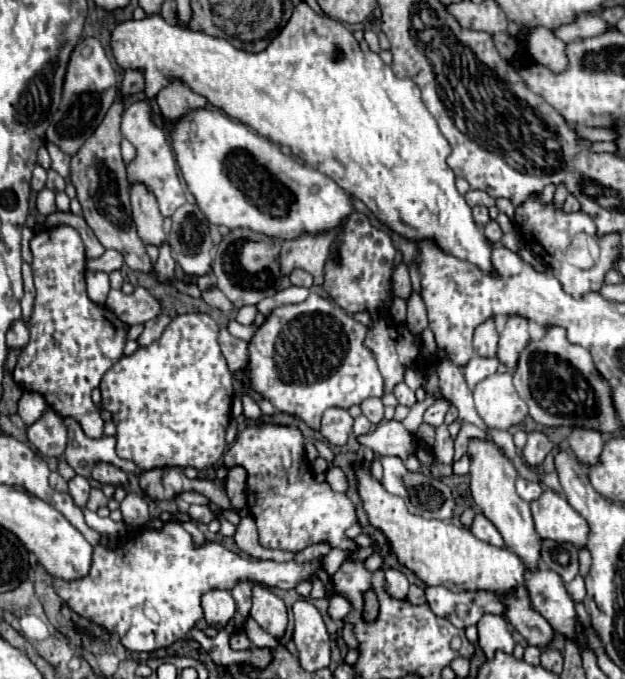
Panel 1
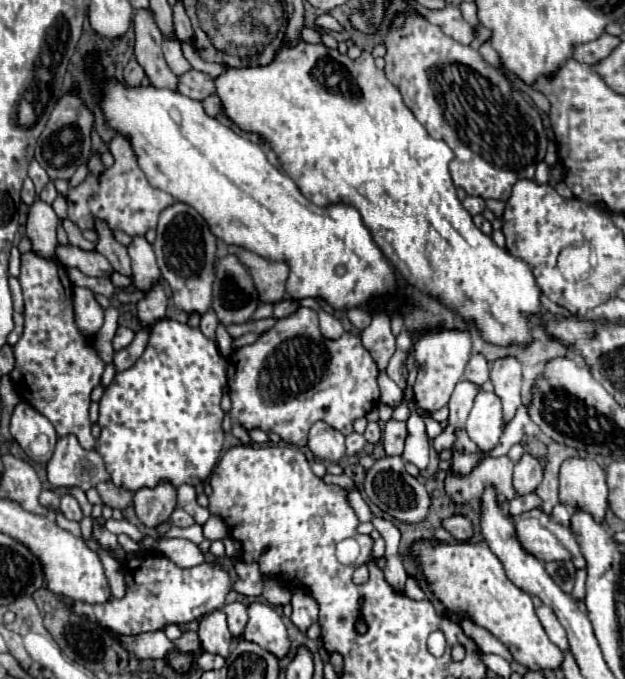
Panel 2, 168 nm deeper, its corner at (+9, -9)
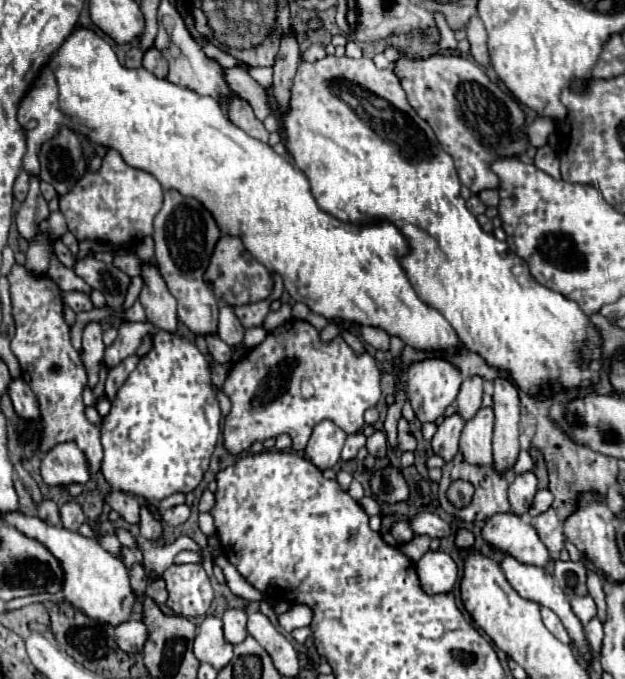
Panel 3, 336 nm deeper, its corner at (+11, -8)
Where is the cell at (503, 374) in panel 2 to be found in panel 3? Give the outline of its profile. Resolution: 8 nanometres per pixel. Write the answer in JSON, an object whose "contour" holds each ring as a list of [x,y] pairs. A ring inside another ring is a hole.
{"contour":[[[496,378],[494,380],[494,414],[496,414],[496,426],[494,426],[494,468],[498,474],[506,474],[514,468],[520,452],[520,440],[518,440],[518,422],[520,422],[520,398],[518,388],[506,380]]]}

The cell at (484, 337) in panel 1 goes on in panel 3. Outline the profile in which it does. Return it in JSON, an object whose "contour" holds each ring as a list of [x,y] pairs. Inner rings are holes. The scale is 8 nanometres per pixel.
{"contour":[[[478,376],[464,378],[456,404],[458,404],[458,414],[464,420],[474,418],[482,406],[482,378],[478,378]]]}

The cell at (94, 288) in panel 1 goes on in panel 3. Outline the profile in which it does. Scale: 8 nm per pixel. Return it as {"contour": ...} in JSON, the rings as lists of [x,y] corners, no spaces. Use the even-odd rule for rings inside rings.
{"contour":[[[88,324],[84,328],[84,336],[82,336],[82,352],[80,352],[80,360],[86,368],[88,374],[88,386],[94,388],[98,382],[98,372],[100,372],[100,364],[104,360],[104,342],[102,342],[102,330],[98,324]]]}

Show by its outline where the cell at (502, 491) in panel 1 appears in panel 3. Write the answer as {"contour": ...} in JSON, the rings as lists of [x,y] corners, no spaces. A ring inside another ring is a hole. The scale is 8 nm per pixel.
{"contour":[[[504,556],[504,560],[502,560],[502,570],[504,570],[504,576],[506,576],[506,580],[510,582],[510,586],[512,586],[522,598],[532,600],[532,602],[536,602],[536,604],[540,604],[540,606],[550,608],[550,610],[562,620],[562,624],[566,626],[566,630],[568,630],[568,634],[570,634],[574,646],[578,648],[578,652],[580,652],[586,660],[590,660],[590,650],[588,650],[588,640],[586,640],[584,626],[580,624],[580,620],[576,618],[576,614],[572,612],[572,608],[570,608],[570,604],[568,604],[568,600],[566,600],[562,588],[554,582],[554,578],[552,578],[544,568],[520,564],[520,562],[514,560],[512,556]]]}

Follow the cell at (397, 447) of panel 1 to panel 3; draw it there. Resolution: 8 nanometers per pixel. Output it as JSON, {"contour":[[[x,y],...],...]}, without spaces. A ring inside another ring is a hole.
{"contour":[[[400,418],[400,422],[398,422],[398,450],[406,452],[406,450],[414,450],[414,448],[416,448],[416,440],[410,434],[408,422],[404,418]]]}

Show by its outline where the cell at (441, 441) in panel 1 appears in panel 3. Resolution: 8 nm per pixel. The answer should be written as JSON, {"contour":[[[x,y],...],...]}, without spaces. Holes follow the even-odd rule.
{"contour":[[[458,412],[452,414],[450,418],[444,418],[444,422],[438,426],[438,432],[432,438],[432,450],[444,462],[450,462],[456,456],[462,426],[464,426],[464,420],[460,418]]]}

